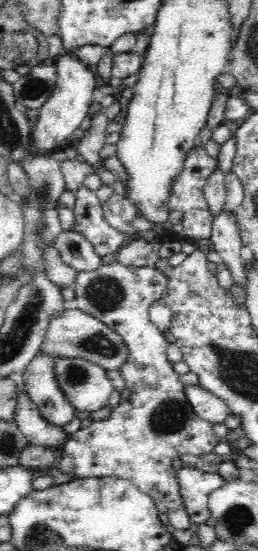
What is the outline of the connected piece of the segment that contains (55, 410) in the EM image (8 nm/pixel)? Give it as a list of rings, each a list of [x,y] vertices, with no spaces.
[[[38,354],[22,372],[24,389],[34,401],[40,414],[56,426],[66,426],[77,411],[63,395],[56,382],[54,358]]]

